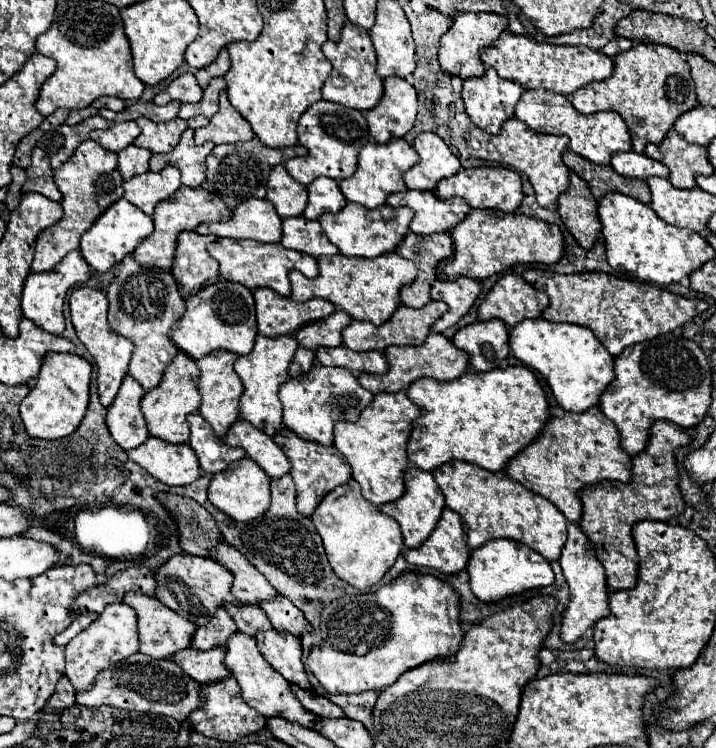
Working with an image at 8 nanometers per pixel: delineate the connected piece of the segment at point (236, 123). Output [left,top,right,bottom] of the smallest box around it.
[196,91,254,145]

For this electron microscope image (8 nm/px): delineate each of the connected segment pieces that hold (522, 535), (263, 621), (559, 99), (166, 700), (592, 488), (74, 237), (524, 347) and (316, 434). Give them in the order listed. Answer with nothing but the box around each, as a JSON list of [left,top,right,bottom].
[[432,461,566,561],[224,603,272,635],[514,89,632,165],[76,653,200,721],[578,421,690,591],[30,139,122,271],[508,317,614,413],[278,365,374,445]]

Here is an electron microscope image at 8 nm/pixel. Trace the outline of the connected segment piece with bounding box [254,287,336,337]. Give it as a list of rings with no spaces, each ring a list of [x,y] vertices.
[[[262,287],[254,291],[258,331],[266,337],[292,335],[302,325],[324,319],[336,311],[336,307],[324,299],[310,299],[296,303],[290,297],[282,297],[276,291]]]

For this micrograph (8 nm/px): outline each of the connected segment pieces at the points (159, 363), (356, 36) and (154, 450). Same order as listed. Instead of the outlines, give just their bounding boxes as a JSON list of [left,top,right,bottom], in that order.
[[108,257,184,391],[322,21,382,113],[128,437,200,485]]

